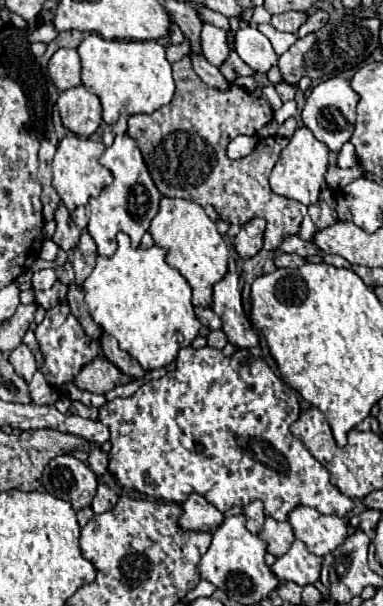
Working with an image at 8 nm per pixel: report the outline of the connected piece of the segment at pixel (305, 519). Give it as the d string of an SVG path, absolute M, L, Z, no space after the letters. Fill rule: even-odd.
M305 505L295 507L289 513L287 521L293 527L295 539L303 541L307 549L319 557L331 553L347 537L347 527L341 517L323 515L317 509L311 509Z

